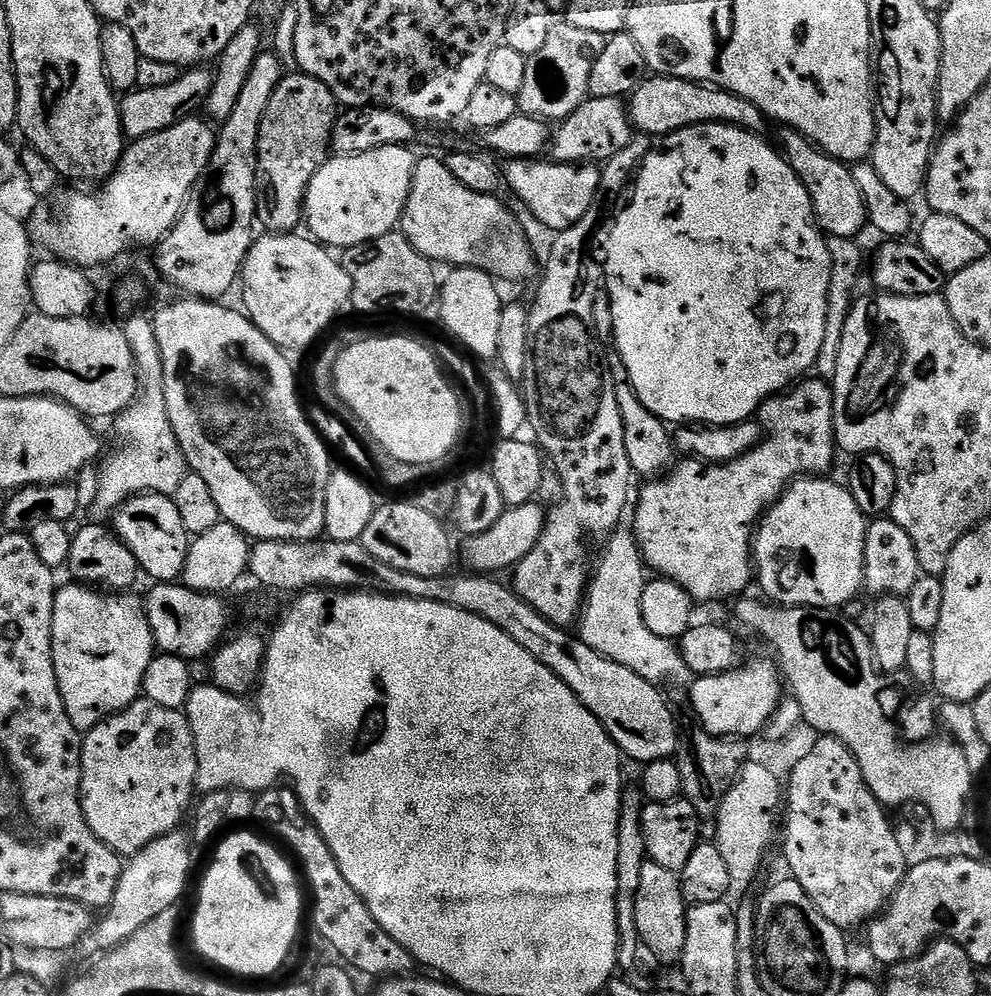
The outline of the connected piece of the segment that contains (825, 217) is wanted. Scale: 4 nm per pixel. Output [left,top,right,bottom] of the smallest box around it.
[775,126,868,240]

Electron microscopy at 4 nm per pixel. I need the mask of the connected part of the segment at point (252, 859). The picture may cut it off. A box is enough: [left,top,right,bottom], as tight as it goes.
[192,832,300,976]

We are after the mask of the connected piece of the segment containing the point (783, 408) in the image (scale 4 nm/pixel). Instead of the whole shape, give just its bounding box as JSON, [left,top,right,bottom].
[634,378,838,601]

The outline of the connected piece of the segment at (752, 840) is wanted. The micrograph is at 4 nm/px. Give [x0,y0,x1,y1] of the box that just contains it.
[715,761,782,885]

